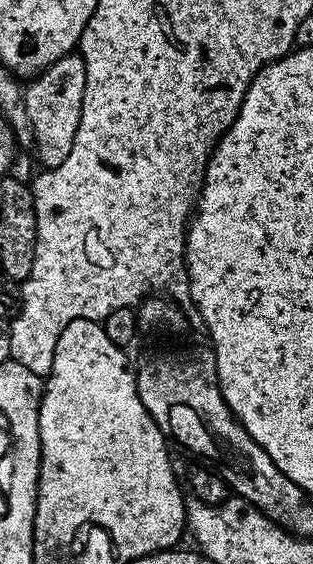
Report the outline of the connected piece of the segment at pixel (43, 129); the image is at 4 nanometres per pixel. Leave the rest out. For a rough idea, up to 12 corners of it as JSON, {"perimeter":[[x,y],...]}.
{"perimeter":[[81,53],[27,85],[32,154],[55,170],[80,128],[86,87]]}

